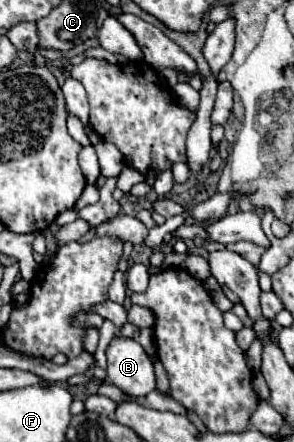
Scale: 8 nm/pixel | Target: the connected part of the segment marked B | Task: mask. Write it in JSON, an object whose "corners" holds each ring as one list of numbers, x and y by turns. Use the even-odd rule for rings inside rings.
{"corners":[[113,338,107,348,107,380,129,396,147,396,155,390,153,362,131,338]]}

